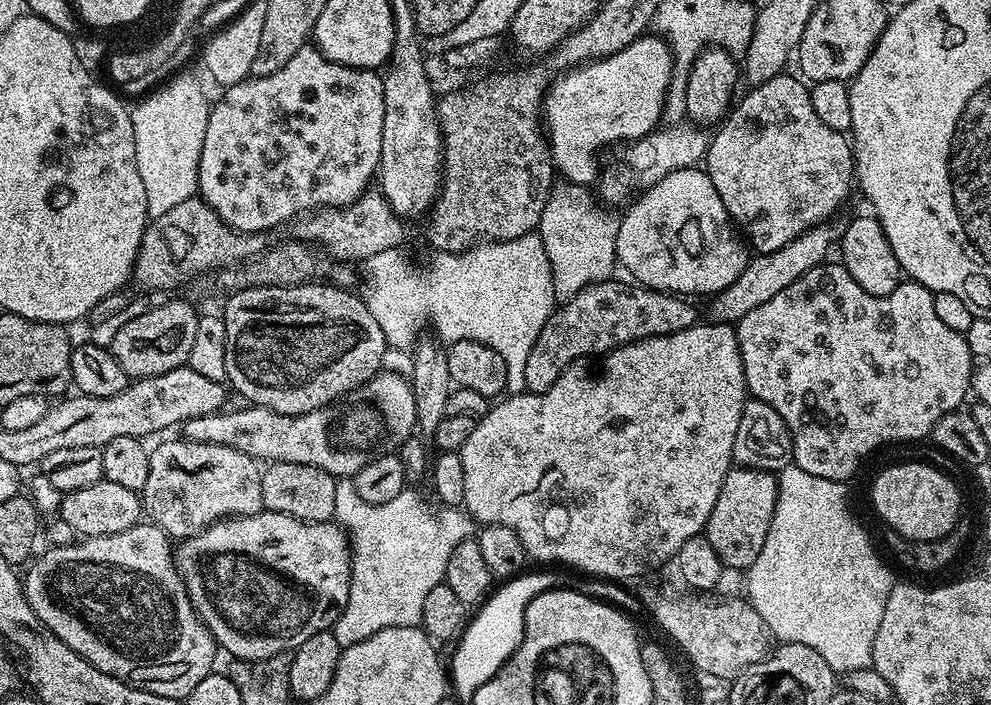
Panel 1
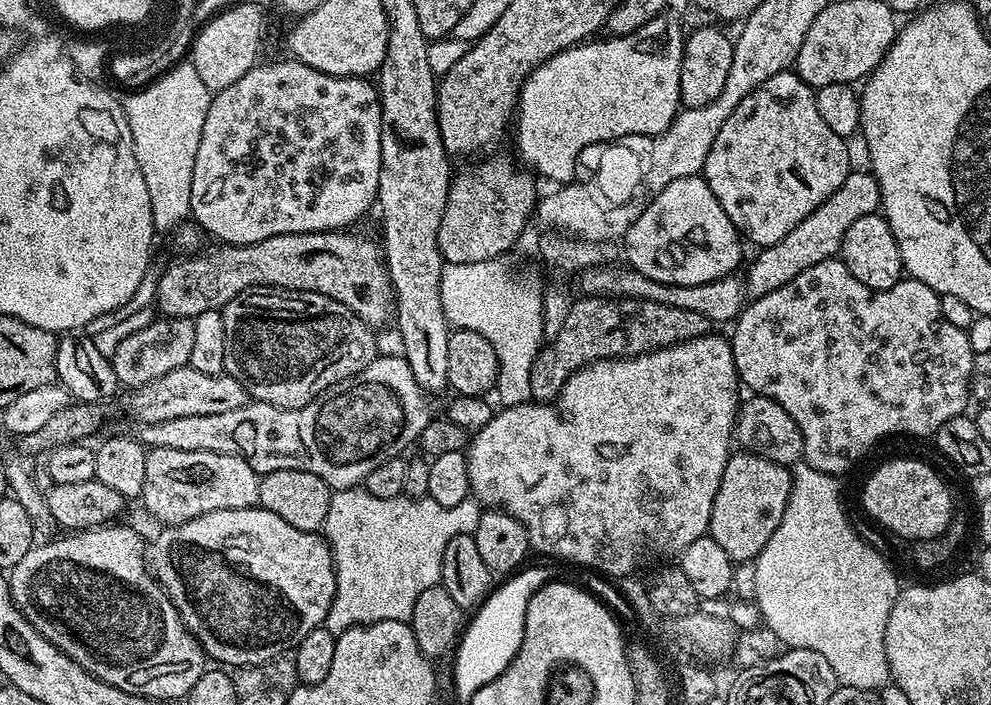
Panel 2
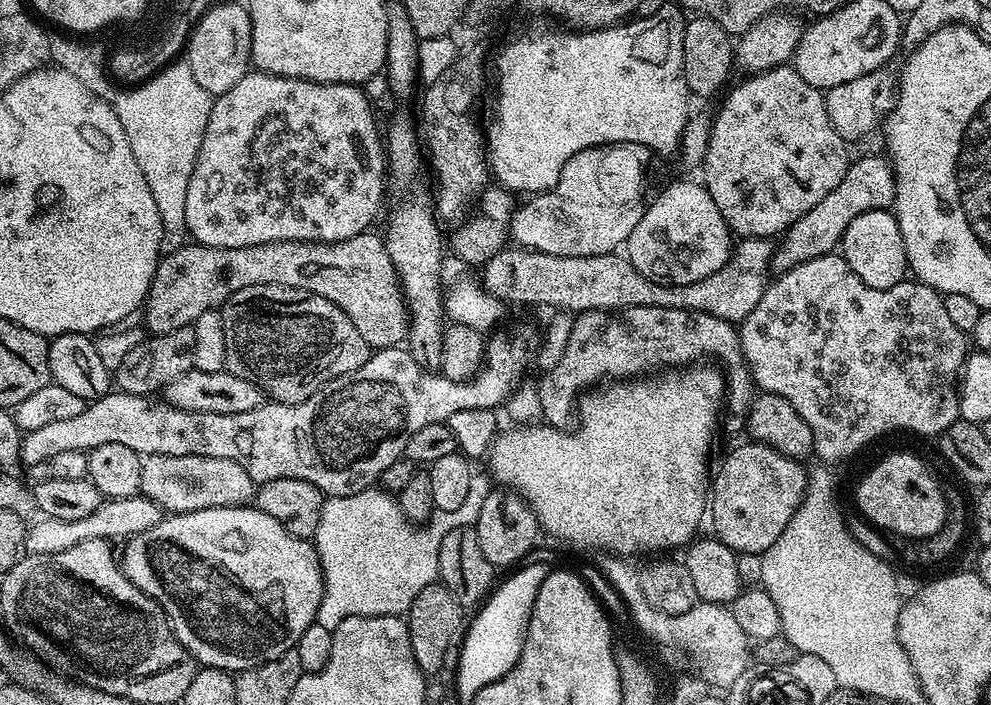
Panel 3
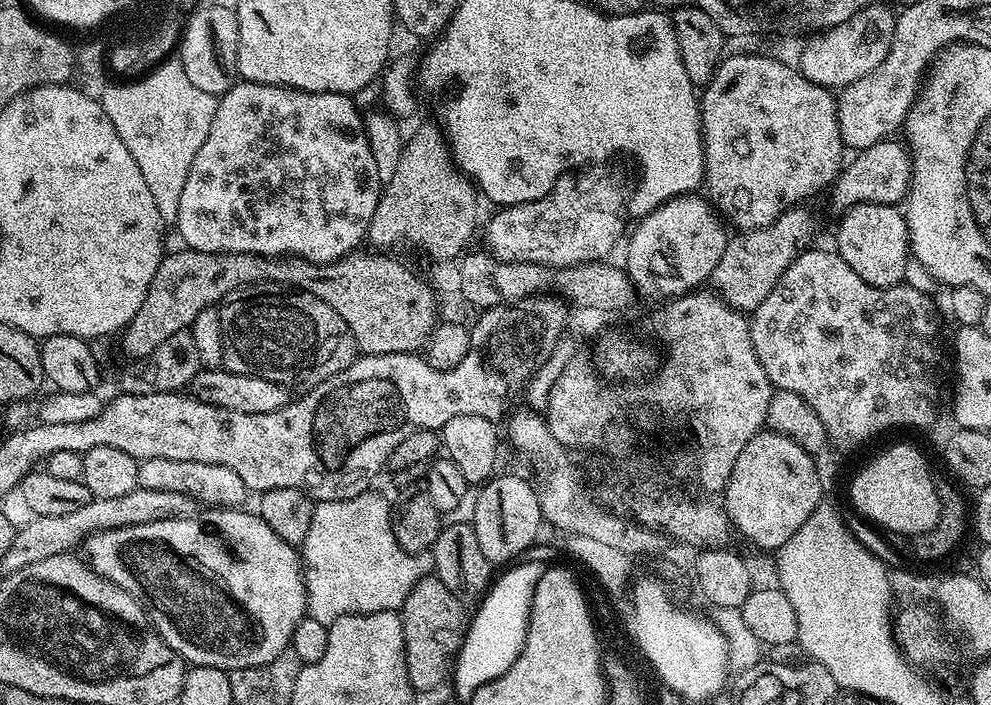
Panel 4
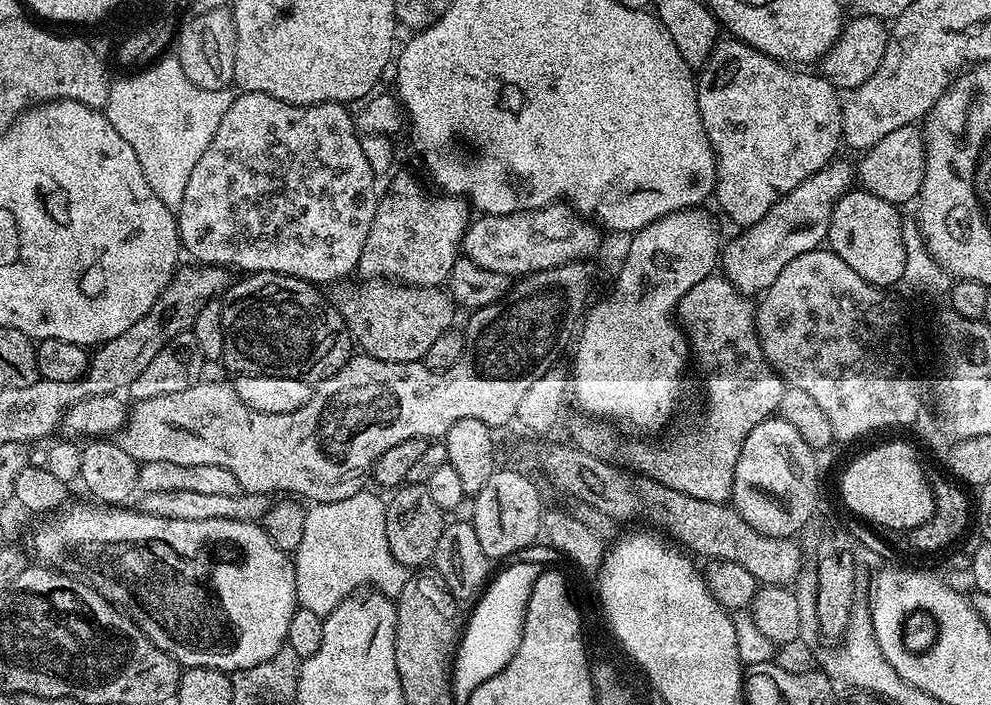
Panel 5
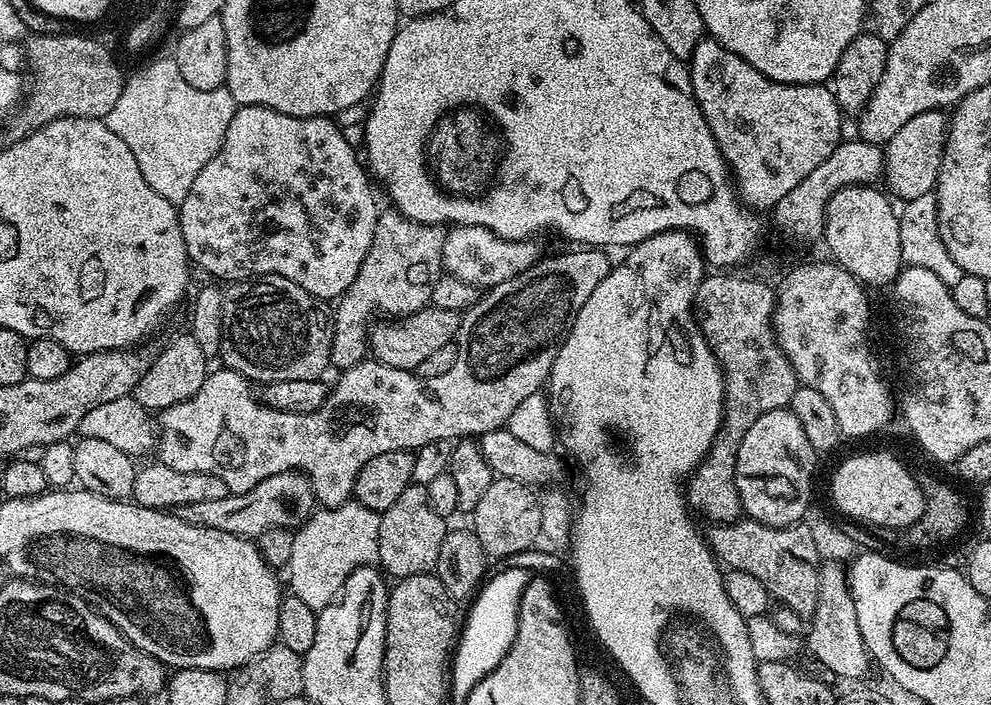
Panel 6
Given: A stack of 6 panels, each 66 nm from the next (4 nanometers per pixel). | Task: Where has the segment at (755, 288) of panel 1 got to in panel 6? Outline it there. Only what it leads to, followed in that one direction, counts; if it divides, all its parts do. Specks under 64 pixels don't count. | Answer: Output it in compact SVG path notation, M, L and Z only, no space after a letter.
M937 110L918 114L894 134L884 150L883 183L888 183L887 191L893 197L901 196L901 201L907 202L914 198L931 193L936 187L936 178L940 173L940 159L944 156L944 138L948 131L949 117L943 111Z

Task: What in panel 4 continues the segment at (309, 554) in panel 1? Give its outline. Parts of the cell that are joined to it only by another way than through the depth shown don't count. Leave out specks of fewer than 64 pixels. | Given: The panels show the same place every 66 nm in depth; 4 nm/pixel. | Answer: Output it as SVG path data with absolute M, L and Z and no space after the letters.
M216 506L211 510L201 511L195 516L178 518L177 520L146 522L138 526L122 526L121 528L102 530L95 532L83 542L82 550L85 552L83 555L99 576L114 582L119 588L126 590L126 594L130 594L144 605L152 627L166 642L166 646L170 646L170 650L179 652L180 657L189 665L201 664L225 670L245 668L246 666L262 666L266 662L274 662L274 658L278 658L278 654L282 654L284 649L291 645L294 626L298 626L298 622L304 619L308 611L308 595L304 585L301 553L293 545L282 542L282 538L278 538L278 534L274 534L274 530L270 530L270 526L266 526L266 522L255 511L244 511L240 508Z

